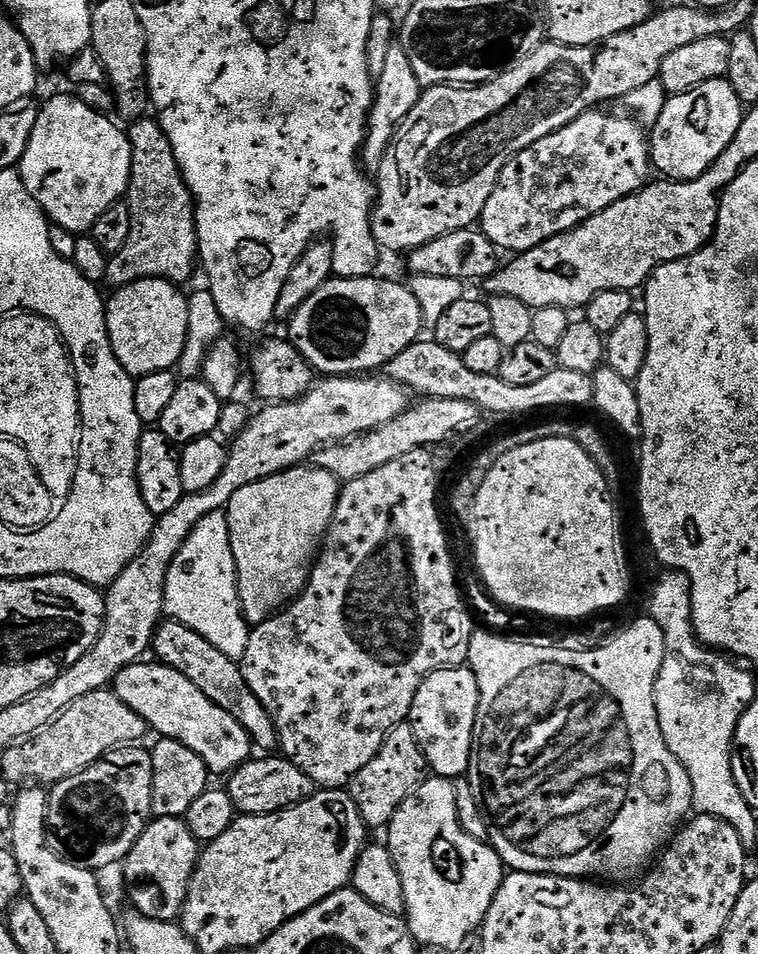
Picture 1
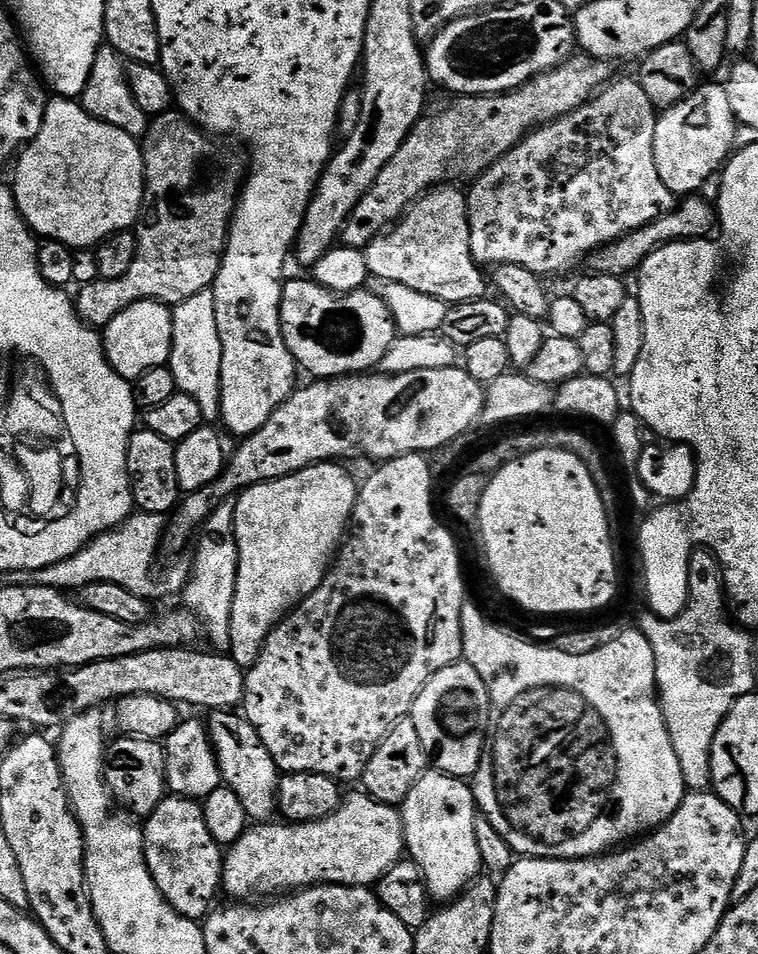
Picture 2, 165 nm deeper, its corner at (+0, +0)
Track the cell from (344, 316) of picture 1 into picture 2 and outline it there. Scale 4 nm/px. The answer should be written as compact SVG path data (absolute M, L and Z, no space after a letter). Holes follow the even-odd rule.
M312 278L291 280L280 289L280 329L290 354L303 371L305 368L312 375L309 377L339 378L368 374L380 365L382 358L386 358L386 350L390 350L390 346L398 339L396 320L382 298L378 298L371 290L335 292L323 288Z

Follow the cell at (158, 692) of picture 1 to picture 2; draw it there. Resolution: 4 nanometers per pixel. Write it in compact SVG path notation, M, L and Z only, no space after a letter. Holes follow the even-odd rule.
M216 710L207 717L208 735L212 737L212 747L220 763L220 779L246 806L249 821L268 822L278 812L278 789L281 773L276 767L270 750L258 738L258 730L243 715L232 710Z

